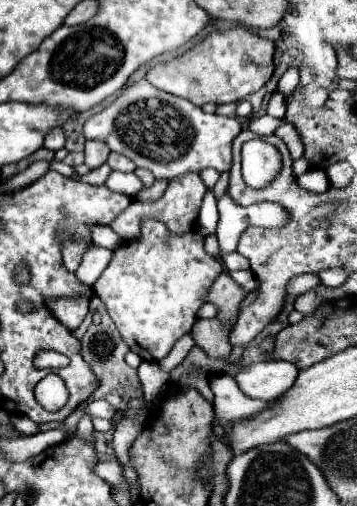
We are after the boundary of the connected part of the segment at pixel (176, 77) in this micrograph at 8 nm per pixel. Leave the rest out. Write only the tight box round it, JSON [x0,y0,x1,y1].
[147,26,275,106]

